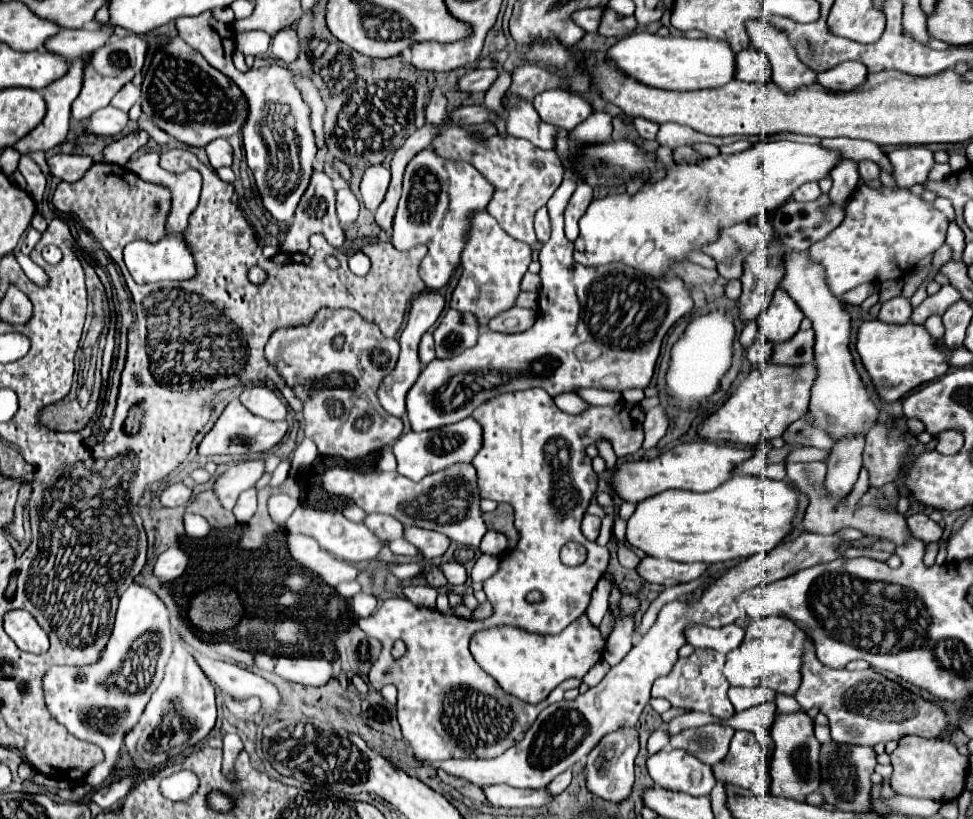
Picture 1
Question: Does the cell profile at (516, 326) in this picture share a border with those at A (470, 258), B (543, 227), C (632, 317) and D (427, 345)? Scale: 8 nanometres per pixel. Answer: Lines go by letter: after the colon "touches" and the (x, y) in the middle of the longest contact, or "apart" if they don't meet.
A: touches (499, 314)
B: apart
C: touches (512, 333)
D: apart

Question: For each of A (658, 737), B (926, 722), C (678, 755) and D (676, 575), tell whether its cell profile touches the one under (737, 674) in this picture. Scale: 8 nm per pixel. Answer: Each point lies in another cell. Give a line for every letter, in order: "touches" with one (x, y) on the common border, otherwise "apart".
A: apart
B: touches (803, 654)
C: apart
D: apart

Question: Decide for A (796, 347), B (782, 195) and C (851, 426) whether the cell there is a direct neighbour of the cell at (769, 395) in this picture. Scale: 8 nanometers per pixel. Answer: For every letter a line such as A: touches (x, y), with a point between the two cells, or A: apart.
A: touches (791, 364)
B: apart
C: touches (811, 388)

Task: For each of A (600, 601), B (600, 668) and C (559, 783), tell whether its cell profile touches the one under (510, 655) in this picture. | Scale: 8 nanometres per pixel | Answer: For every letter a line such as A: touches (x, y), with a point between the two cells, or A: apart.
A: touches (591, 621)
B: touches (590, 668)
C: apart

